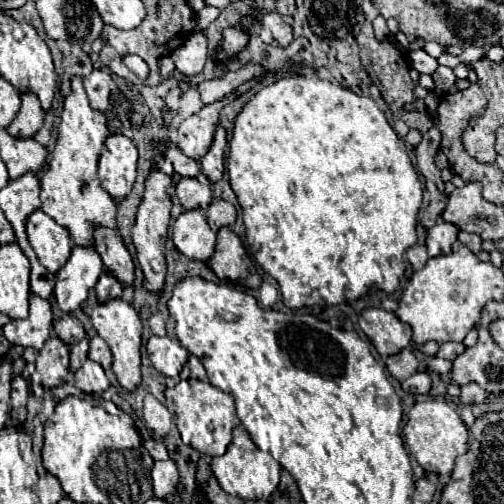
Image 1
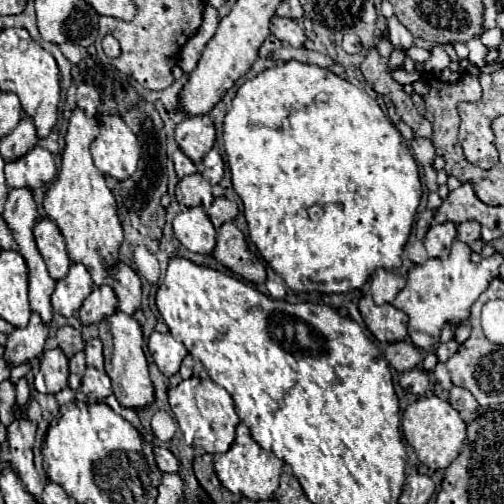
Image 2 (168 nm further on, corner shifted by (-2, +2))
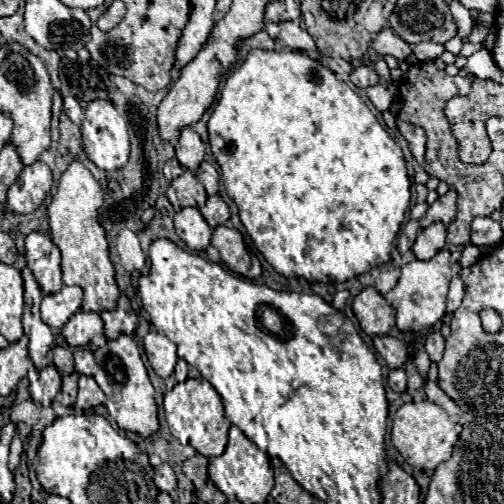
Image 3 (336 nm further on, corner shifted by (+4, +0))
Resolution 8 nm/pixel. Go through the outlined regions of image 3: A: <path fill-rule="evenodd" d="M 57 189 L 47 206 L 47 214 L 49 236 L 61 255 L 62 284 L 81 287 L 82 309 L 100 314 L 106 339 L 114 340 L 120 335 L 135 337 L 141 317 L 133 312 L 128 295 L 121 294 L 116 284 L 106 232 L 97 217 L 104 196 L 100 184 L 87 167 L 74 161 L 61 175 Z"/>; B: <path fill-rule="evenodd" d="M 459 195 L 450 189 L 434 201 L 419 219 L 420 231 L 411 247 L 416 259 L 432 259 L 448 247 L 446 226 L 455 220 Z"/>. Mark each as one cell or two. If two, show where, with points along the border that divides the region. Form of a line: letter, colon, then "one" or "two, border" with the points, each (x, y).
A: two, border (121, 294), (117, 299), (114, 309), (103, 311), (100, 314)
B: two, border (445, 226), (440, 221), (437, 221), (420, 228)

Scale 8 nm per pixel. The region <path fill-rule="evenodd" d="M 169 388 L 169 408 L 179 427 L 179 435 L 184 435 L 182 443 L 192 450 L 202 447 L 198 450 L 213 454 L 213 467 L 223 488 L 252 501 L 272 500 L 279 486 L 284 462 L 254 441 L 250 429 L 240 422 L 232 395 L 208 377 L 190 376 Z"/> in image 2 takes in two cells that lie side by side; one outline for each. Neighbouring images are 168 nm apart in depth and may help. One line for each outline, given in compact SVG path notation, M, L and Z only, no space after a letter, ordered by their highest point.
M190 376L175 387L169 387L169 408L179 427L178 433L184 435L181 439L190 449L202 447L198 450L210 454L226 453L234 442L236 426L240 418L235 411L232 395L220 385L216 385L210 378Z
M245 423L236 426L234 442L226 453L213 454L213 467L223 488L235 496L246 497L252 501L273 499L274 492L279 486L283 464L284 462L272 451L262 449L254 441Z

